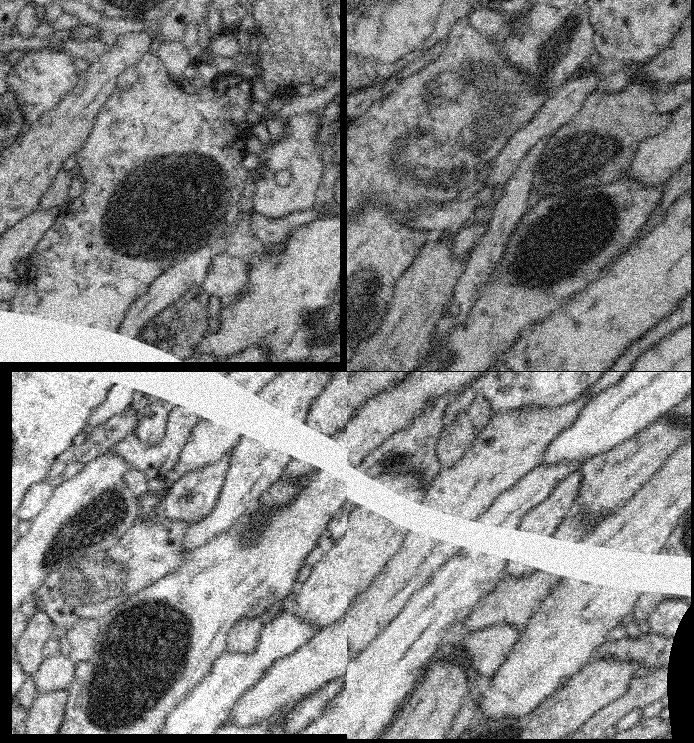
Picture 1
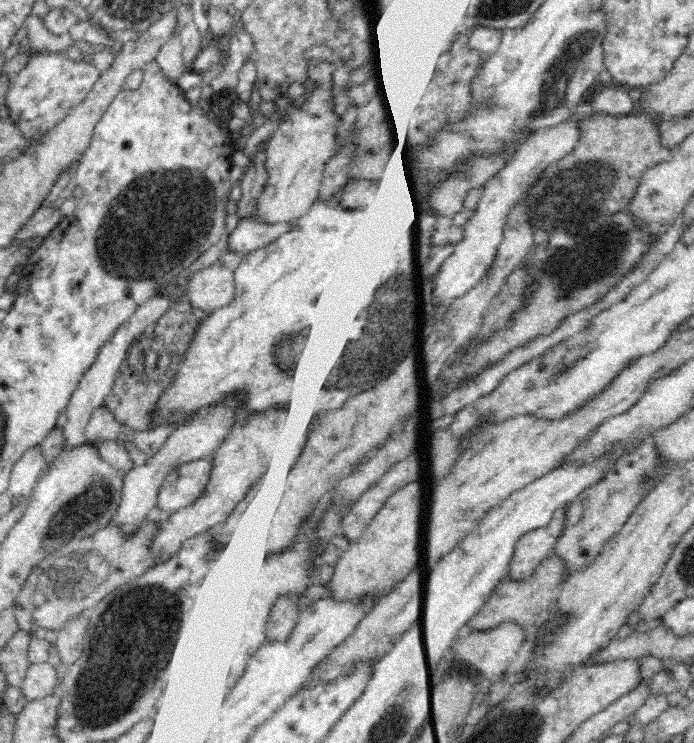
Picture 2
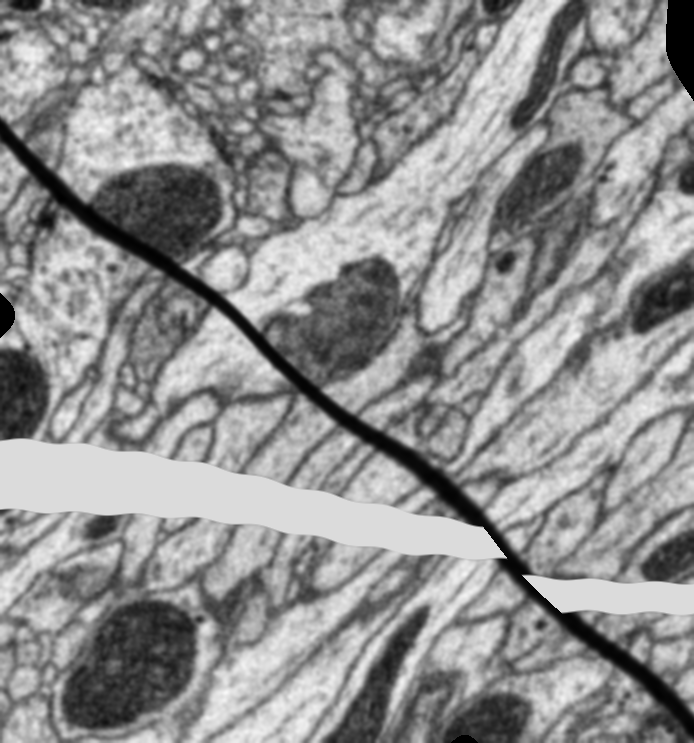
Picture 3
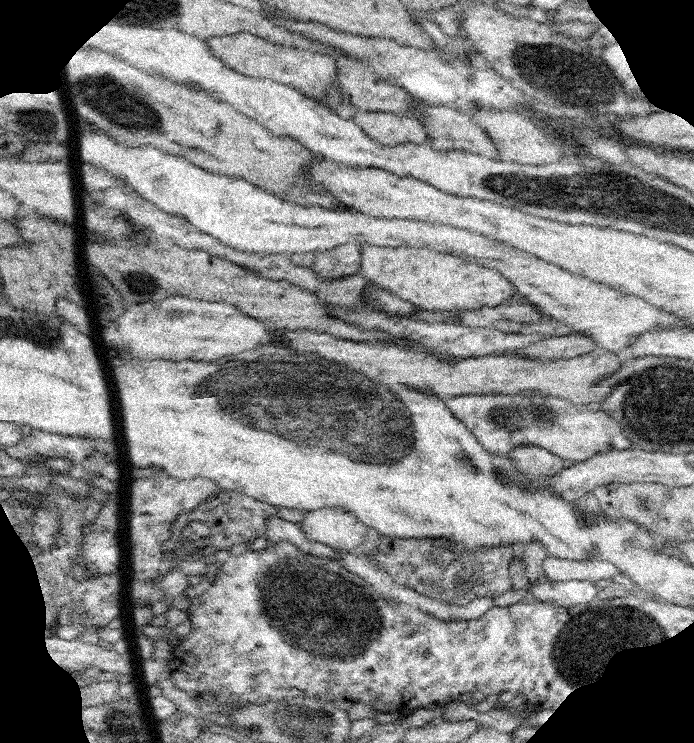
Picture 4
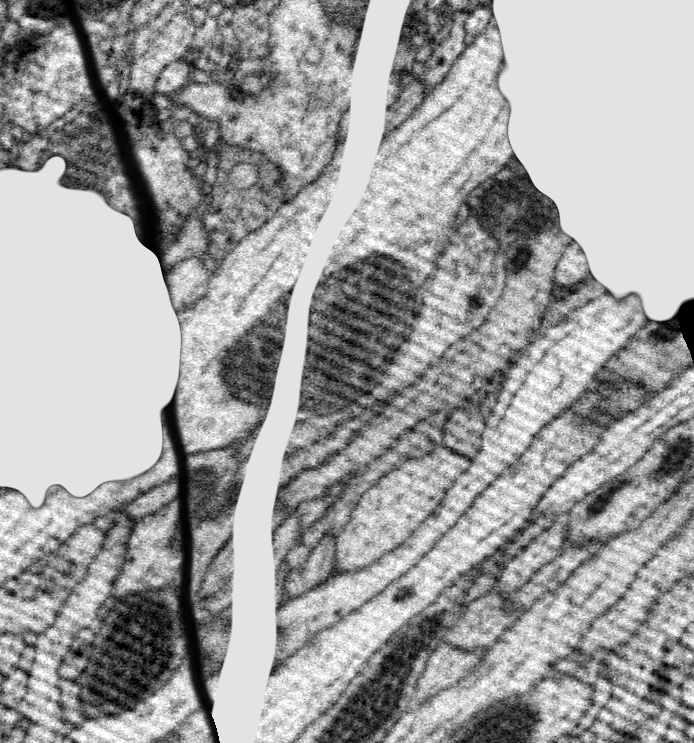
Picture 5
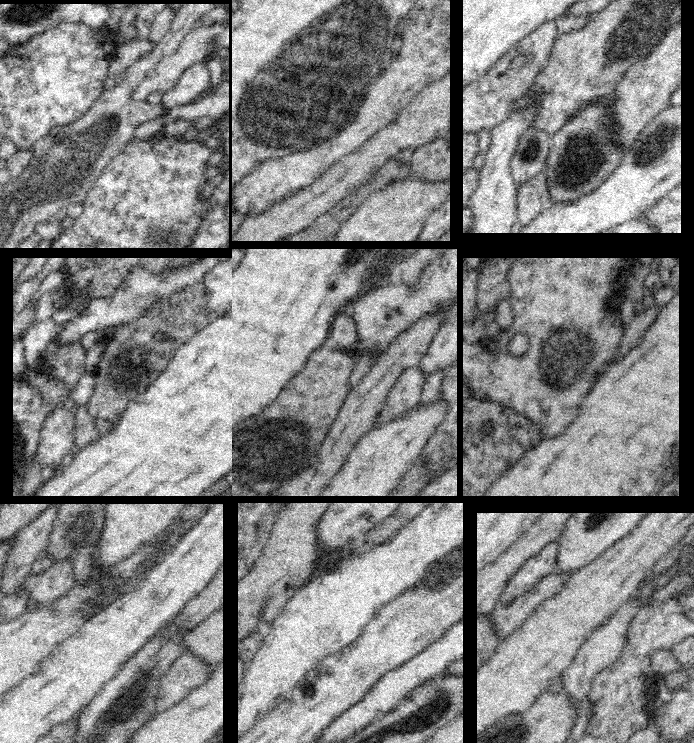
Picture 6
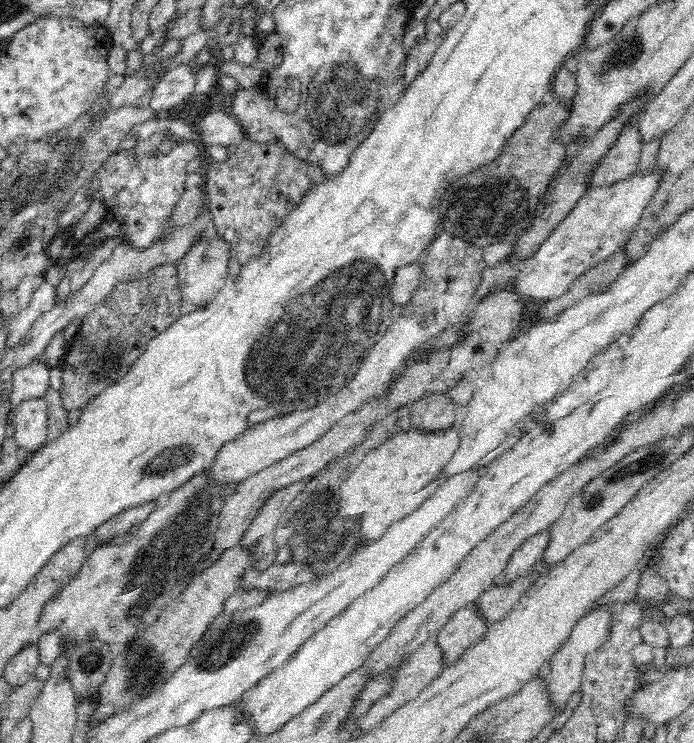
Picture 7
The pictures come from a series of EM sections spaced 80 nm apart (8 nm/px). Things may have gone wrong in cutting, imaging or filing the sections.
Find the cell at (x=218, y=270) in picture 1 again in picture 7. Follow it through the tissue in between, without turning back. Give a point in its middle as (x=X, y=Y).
(x=202, y=272)

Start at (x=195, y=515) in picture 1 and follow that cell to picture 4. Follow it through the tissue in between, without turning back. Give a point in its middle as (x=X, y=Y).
(x=535, y=460)

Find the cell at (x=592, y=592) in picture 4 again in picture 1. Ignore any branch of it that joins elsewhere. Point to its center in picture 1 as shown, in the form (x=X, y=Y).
(x=37, y=496)

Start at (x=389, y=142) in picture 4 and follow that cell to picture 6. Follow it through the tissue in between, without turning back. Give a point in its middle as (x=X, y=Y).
(x=541, y=567)

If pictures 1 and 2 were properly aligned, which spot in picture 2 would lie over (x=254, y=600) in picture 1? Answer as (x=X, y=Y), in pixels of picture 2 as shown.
(x=286, y=597)

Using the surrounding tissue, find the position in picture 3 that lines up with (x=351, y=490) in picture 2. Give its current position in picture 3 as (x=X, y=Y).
(x=342, y=446)

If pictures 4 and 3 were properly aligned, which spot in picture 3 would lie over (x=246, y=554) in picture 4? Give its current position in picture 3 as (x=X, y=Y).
(x=230, y=188)

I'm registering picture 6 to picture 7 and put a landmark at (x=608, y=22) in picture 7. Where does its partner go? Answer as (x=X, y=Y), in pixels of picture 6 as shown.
(x=383, y=266)

